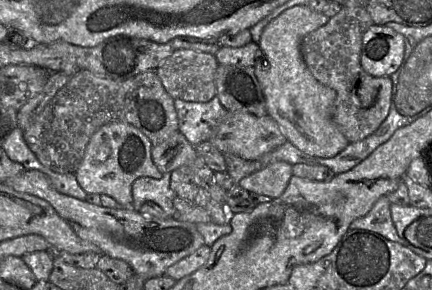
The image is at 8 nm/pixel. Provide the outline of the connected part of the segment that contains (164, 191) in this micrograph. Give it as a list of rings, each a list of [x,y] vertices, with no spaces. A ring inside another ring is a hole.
[[[171,173],[163,174],[160,180],[142,177],[132,185],[133,209],[139,211],[148,201],[159,205],[162,210],[172,218],[175,214],[173,200],[177,196],[171,189]]]

